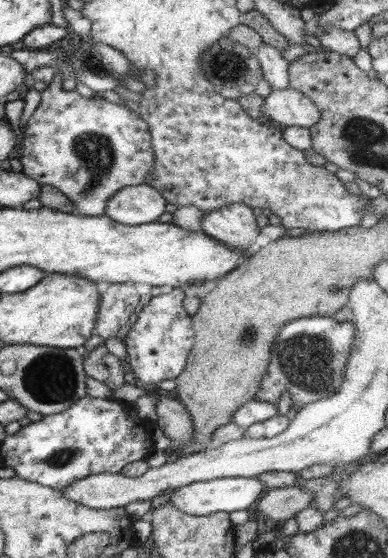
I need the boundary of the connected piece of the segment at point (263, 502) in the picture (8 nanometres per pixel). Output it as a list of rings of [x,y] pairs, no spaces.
[[[272,488],[256,500],[253,510],[269,520],[285,521],[309,508],[311,501],[312,494],[301,488]]]

